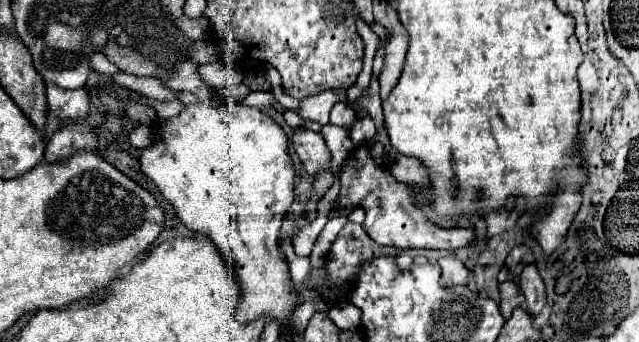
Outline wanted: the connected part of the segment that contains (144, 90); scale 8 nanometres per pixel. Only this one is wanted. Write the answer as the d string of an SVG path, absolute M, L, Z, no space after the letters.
M118 72L112 78L118 86L124 86L128 90L136 90L136 92L148 96L148 98L158 100L158 102L166 102L166 100L176 98L176 94L172 90L168 90L158 78L138 78L138 76L124 74L124 72Z

